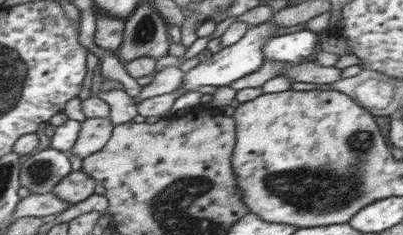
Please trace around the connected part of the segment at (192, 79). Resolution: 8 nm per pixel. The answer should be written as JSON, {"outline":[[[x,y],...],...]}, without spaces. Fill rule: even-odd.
{"outline":[[[264,22],[247,30],[244,36],[231,46],[226,46],[220,52],[216,52],[209,60],[197,63],[196,67],[185,73],[185,81],[180,88],[186,88],[188,92],[196,92],[202,85],[229,86],[230,83],[258,71],[264,65],[265,53],[264,46],[267,41],[274,39],[276,35],[284,33],[288,26],[277,26],[270,22]]]}

